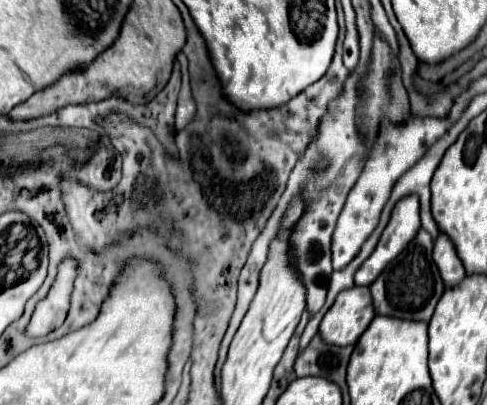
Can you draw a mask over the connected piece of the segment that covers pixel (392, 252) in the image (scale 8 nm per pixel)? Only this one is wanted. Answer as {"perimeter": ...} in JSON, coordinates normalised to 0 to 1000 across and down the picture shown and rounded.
{"perimeter":[[[840,481],[840,486],[823,491],[811,506],[811,516],[803,526],[803,541],[799,541],[799,551],[795,551],[770,620],[733,664],[729,704],[758,709],[762,694],[770,694],[770,684],[778,684],[778,674],[828,615],[836,615],[836,605],[844,600],[844,585],[852,585],[852,575],[860,575],[860,565],[864,565],[864,551],[860,551],[860,491],[856,491],[856,481]]]}

